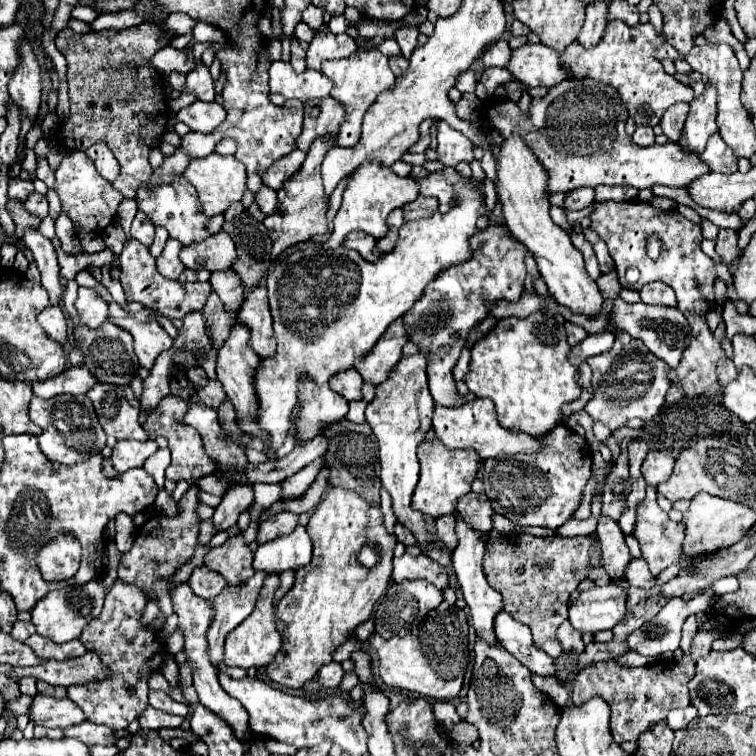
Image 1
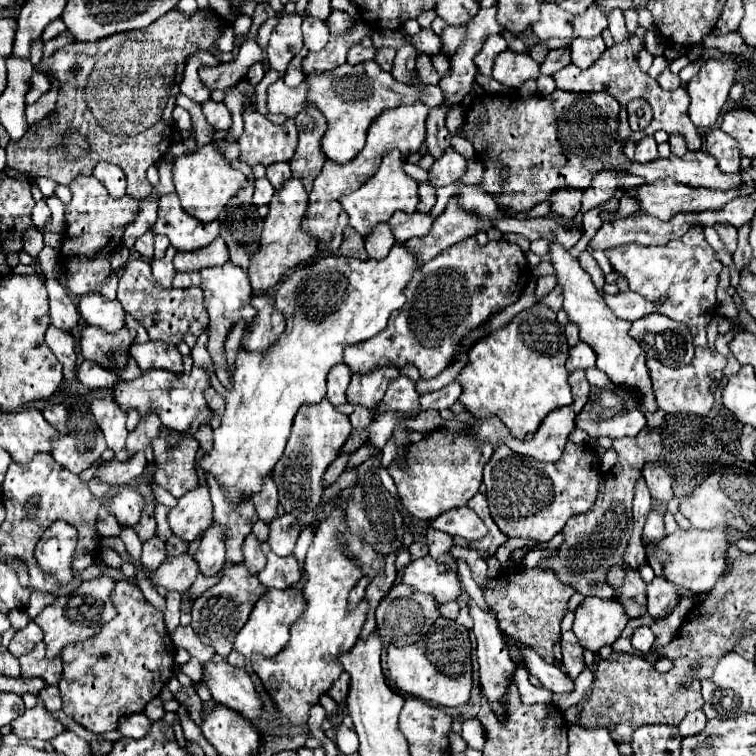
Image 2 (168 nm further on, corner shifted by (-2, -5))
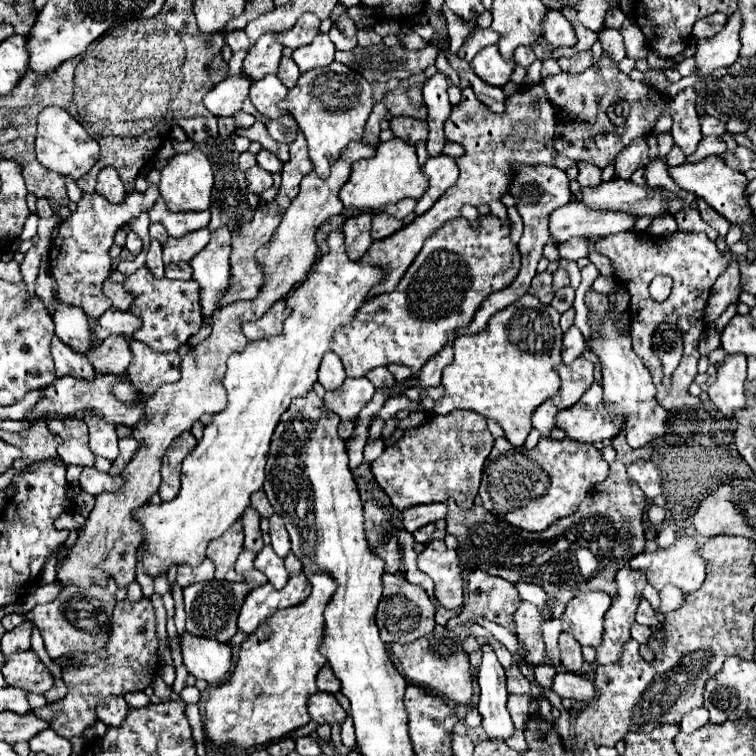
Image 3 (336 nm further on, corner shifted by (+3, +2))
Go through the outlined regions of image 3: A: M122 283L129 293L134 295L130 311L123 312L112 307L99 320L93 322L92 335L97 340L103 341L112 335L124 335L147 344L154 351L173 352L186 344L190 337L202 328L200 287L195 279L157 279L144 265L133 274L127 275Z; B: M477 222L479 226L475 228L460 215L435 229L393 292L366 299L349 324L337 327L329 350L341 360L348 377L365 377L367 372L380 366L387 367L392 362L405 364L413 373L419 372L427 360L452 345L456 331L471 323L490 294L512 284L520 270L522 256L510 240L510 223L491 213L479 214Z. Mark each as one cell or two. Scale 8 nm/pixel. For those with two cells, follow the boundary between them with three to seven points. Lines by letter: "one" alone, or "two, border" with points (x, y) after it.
A: two, border (130, 310), (141, 323), (140, 327), (131, 337)
B: one

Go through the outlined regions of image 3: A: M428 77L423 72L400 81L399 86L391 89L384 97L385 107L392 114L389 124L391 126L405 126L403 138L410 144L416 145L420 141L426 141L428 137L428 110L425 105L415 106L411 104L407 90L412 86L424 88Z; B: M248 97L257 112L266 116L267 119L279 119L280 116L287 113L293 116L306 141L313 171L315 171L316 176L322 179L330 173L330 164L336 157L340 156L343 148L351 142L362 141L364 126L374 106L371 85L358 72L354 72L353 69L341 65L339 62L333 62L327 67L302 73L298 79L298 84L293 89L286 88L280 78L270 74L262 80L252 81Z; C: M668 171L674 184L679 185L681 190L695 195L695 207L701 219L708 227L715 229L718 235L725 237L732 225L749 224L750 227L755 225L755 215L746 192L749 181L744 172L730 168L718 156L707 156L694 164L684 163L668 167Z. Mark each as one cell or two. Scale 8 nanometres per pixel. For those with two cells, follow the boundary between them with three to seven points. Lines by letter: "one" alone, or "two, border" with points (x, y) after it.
A: two, border (394, 116), (405, 115), (425, 121)
B: two, border (288, 89), (284, 98), (277, 104), (281, 109), (288, 112)
C: two, border (696, 199), (704, 199), (731, 225)

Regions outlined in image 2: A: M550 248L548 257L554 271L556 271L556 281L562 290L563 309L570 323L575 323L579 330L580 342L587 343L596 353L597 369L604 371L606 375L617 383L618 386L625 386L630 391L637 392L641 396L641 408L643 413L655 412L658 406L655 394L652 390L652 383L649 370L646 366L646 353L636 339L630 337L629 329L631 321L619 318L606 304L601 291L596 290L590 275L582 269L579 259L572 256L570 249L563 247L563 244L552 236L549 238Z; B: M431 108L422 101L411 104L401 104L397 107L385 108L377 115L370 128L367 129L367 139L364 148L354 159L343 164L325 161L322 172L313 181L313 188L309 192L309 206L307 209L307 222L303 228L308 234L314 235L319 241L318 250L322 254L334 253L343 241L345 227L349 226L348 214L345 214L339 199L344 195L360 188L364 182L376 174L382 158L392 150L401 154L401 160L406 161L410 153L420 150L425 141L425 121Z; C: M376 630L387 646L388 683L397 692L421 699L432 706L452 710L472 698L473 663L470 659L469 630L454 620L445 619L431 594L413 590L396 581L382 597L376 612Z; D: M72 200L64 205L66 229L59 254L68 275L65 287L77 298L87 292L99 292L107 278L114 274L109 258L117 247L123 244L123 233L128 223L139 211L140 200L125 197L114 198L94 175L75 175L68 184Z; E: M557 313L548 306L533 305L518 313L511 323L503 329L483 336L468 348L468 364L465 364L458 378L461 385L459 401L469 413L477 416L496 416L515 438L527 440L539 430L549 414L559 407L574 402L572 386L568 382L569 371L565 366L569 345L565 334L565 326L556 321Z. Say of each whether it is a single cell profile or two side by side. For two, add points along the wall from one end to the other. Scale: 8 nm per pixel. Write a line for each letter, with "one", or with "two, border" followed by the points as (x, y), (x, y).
A: one
B: one
C: two, border (440, 615), (420, 640), (401, 646), (387, 646)
D: one
E: one

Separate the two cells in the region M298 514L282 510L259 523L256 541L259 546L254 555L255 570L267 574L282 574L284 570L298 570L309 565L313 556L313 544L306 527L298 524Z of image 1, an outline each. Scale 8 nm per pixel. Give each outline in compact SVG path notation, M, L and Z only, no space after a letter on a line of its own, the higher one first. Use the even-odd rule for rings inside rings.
M282 510L259 523L256 541L261 545L275 540L275 538L287 536L294 531L295 527L299 526L298 520L298 514Z
M299 525L287 536L275 538L256 549L255 570L267 574L282 574L284 570L298 570L309 565L313 556L313 544L306 527Z

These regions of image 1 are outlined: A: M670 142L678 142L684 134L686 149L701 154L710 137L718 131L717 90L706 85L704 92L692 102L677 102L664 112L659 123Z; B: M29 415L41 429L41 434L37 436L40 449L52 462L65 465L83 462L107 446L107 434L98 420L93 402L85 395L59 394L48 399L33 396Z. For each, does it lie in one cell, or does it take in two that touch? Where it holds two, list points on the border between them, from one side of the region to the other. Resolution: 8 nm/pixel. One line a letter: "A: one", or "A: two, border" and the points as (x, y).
A: two, border (689, 103), (683, 124), (683, 133)
B: one

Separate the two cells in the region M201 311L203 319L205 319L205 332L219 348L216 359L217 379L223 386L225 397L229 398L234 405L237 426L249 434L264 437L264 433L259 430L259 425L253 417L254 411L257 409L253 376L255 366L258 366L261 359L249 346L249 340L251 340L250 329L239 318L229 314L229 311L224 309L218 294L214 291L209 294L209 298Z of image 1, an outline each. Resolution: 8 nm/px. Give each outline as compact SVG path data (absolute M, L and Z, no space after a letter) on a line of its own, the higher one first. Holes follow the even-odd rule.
M214 291L209 294L209 298L201 311L203 319L205 319L205 332L220 349L230 335L230 328L236 316L229 314L229 311L224 309L218 294Z
M235 317L233 325L230 328L230 335L224 345L217 352L216 374L218 381L222 384L225 397L229 398L234 405L237 423L242 431L252 435L264 437L264 433L259 430L259 425L254 421L254 411L257 409L257 399L254 386L255 366L258 366L261 359L252 351L249 346L251 340L251 332L246 324Z

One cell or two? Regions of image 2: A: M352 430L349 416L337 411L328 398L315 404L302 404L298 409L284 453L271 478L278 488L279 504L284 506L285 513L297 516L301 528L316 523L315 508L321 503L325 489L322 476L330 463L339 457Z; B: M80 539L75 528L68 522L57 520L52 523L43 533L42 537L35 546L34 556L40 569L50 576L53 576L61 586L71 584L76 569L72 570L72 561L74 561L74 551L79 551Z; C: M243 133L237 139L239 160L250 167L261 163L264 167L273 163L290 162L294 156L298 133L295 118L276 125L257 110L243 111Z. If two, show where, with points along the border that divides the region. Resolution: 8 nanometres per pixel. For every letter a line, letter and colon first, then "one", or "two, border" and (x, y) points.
A: one
B: one
C: one

